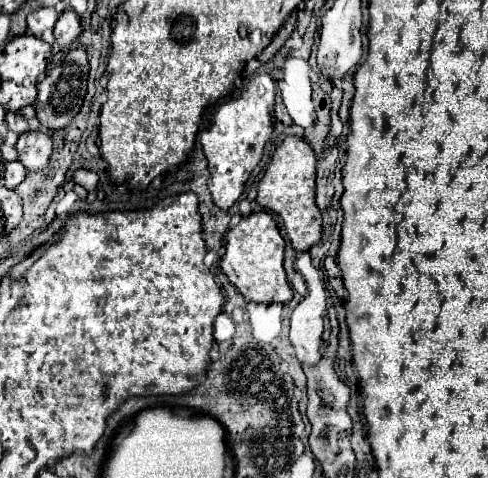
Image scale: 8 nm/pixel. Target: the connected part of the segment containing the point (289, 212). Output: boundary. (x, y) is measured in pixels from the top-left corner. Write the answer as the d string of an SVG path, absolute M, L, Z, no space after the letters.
M286 137L274 151L274 157L258 183L256 203L264 209L276 211L284 219L286 233L296 251L308 251L320 241L322 213L314 203L316 195L316 155L314 149L300 137Z

